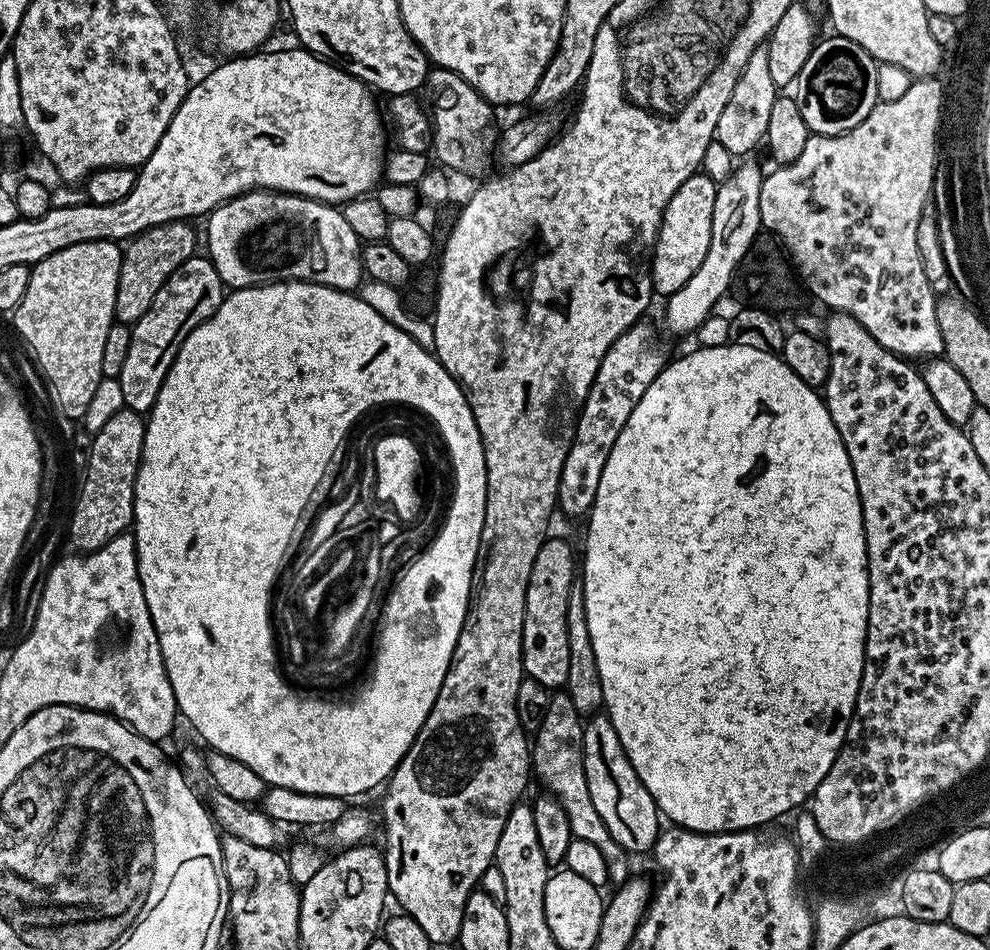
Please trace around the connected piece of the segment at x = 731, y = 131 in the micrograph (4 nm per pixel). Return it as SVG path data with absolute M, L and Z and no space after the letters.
M761 46L747 59L738 83L730 93L730 102L726 102L722 115L718 117L714 139L722 142L722 146L726 146L726 150L730 150L734 158L747 157L744 155L754 151L756 143L764 140L766 126L770 126L770 109L774 106L777 95L778 89L774 86L774 78L770 78L768 50L767 47Z

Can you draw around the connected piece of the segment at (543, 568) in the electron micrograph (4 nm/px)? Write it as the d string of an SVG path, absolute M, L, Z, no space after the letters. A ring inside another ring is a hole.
M545 539L544 545L538 550L538 558L534 558L534 570L530 570L530 582L526 586L526 614L522 622L522 662L524 663L524 674L534 678L534 682L542 682L549 690L560 690L567 685L570 674L570 638L566 634L566 606L570 602L570 590L578 580L578 556L572 553L572 548L564 540Z

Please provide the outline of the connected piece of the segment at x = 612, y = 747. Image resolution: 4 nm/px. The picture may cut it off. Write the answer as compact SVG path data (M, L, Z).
M607 714L587 717L582 746L586 790L590 790L594 810L598 810L602 822L606 822L606 830L610 830L614 842L618 842L625 852L651 853L662 831L662 817L656 809L654 798L650 798L650 790L642 786L634 766L630 766L630 758L626 758L626 750L622 742L618 742L618 730L614 730Z

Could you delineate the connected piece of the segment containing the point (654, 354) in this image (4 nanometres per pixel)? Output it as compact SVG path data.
M637 322L616 339L614 346L606 350L606 358L602 358L598 374L594 374L590 394L576 423L576 438L562 466L562 478L556 495L559 511L564 511L568 516L584 518L591 513L594 498L600 493L606 458L610 458L610 450L614 450L614 442L618 442L618 434L622 434L626 418L634 414L634 406L638 406L638 398L646 394L646 386L650 386L650 382L654 382L665 364L669 363L670 355L660 337L661 329L644 323Z

